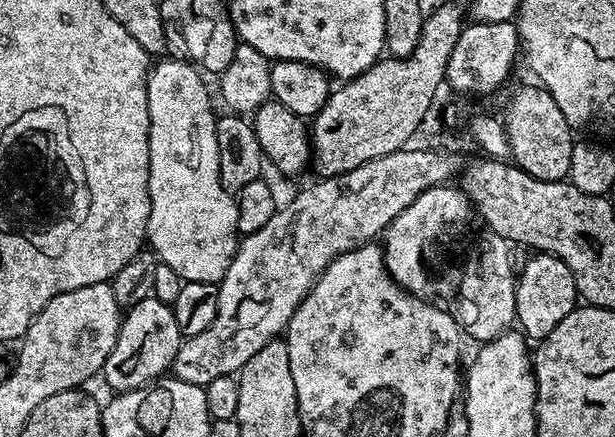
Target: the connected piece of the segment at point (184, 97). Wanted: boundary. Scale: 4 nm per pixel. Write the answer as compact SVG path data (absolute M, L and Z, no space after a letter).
M164 57L159 60L160 63L151 68L148 72L148 112L150 113L150 133L148 140L150 141L150 217L148 218L148 237L146 240L147 246L155 251L157 260L166 265L170 265L170 269L174 269L174 273L178 273L181 280L193 283L194 281L206 281L207 283L219 284L223 279L226 269L230 269L230 261L236 256L236 249L238 246L238 209L236 208L236 200L233 192L228 191L222 185L222 177L220 176L220 154L218 153L218 133L216 132L216 121L218 118L217 112L212 112L212 99L208 96L208 87L204 84L205 76L201 74L195 63L189 62L188 59L183 57L174 57L176 59L168 59Z

